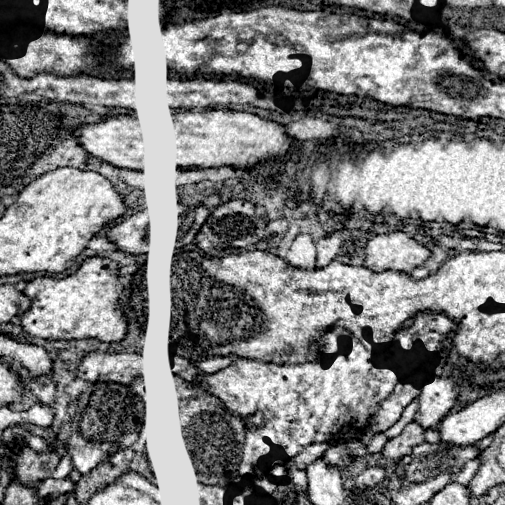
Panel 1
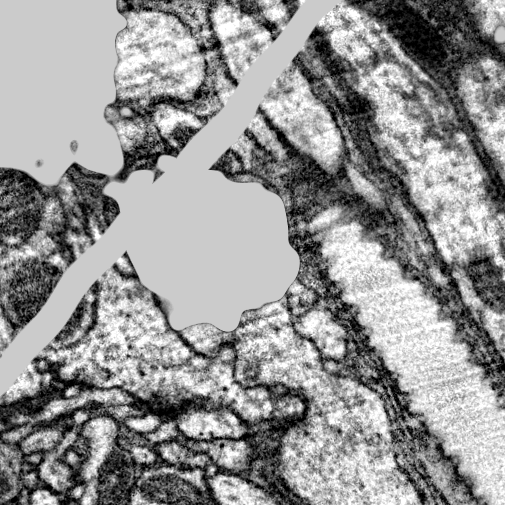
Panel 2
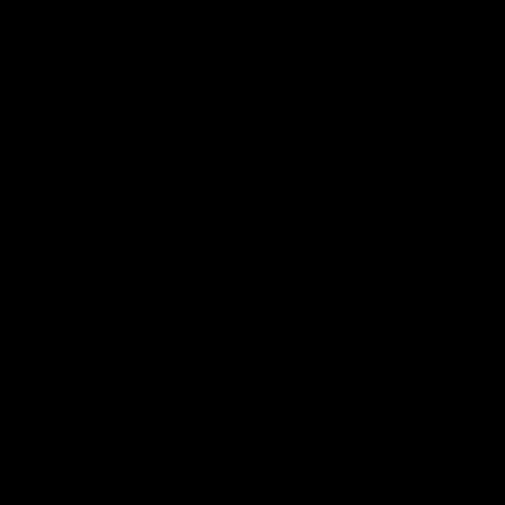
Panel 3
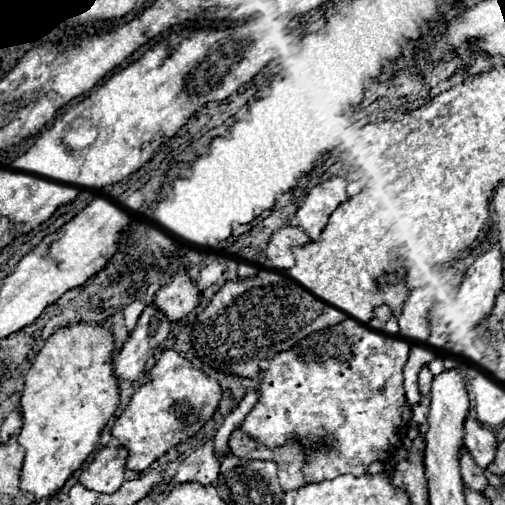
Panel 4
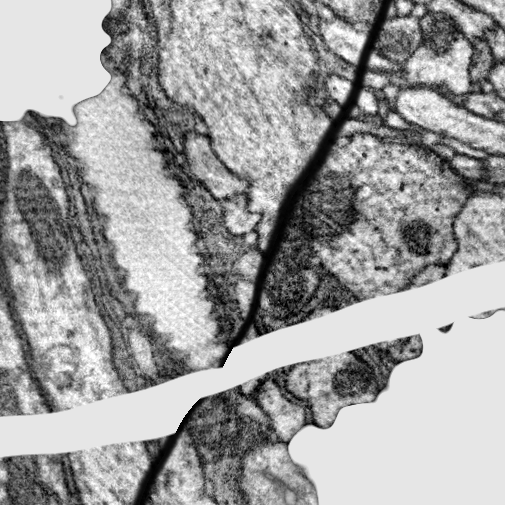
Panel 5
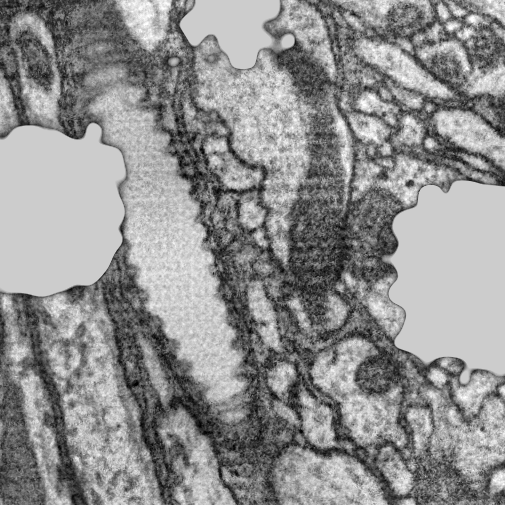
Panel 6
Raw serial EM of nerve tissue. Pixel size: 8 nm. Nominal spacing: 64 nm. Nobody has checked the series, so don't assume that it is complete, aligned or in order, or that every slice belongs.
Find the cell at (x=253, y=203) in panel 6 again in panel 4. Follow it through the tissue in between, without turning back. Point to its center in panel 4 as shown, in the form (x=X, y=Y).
(x=278, y=253)

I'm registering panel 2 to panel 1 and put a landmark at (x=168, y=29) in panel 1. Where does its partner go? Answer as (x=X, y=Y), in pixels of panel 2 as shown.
(x=362, y=19)

